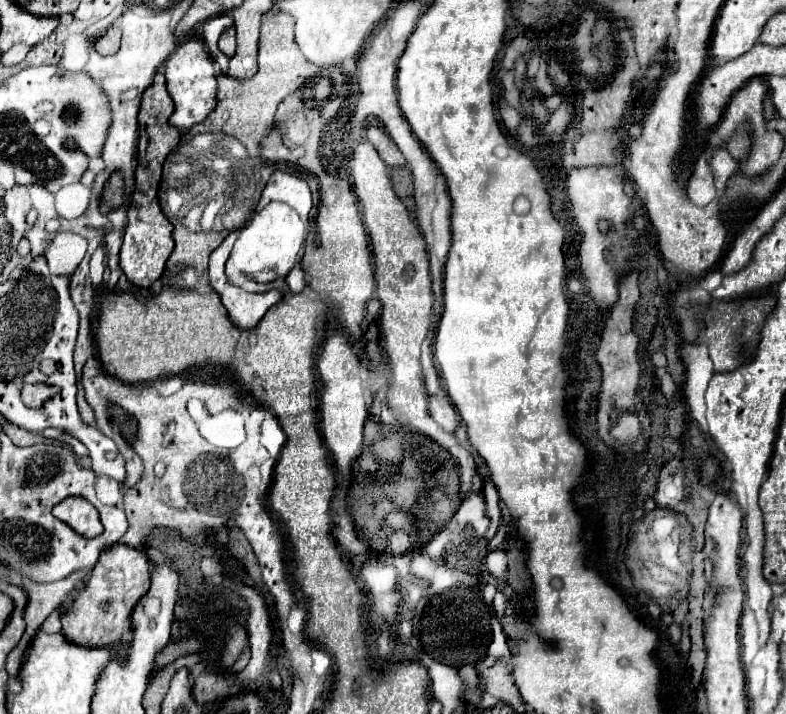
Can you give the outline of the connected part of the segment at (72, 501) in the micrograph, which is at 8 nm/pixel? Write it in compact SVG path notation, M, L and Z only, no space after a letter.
M82 497L64 499L54 507L52 513L86 539L94 539L104 531L96 507Z

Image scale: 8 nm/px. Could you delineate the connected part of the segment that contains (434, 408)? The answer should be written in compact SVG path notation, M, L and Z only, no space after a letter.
M430 397L430 415L448 433L454 433L460 419L448 397Z

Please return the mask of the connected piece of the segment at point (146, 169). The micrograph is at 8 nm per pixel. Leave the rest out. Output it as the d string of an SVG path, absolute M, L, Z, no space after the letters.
M158 71L154 77L152 87L148 87L142 95L142 107L138 115L140 123L140 167L136 169L136 189L128 207L128 225L124 229L124 243L120 249L120 267L128 281L132 285L148 289L156 279L160 279L164 271L164 263L170 257L174 249L172 241L172 223L166 219L166 215L160 209L158 203L158 189L160 189L160 179L162 179L162 165L168 153L178 145L180 135L178 131L168 123L168 117L174 111L172 97L166 89L166 79L164 73Z

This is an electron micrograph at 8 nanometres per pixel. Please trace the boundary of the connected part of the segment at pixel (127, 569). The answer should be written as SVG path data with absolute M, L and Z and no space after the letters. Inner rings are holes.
M118 543L102 551L96 567L90 573L86 587L72 601L66 615L62 615L62 635L66 637L66 641L80 647L110 647L112 653L122 653L120 645L122 643L126 645L126 641L130 641L130 613L134 613L134 605L138 605L138 601L146 595L146 589L150 589L150 565L142 549L134 549ZM102 603L106 603L108 609L102 609Z

